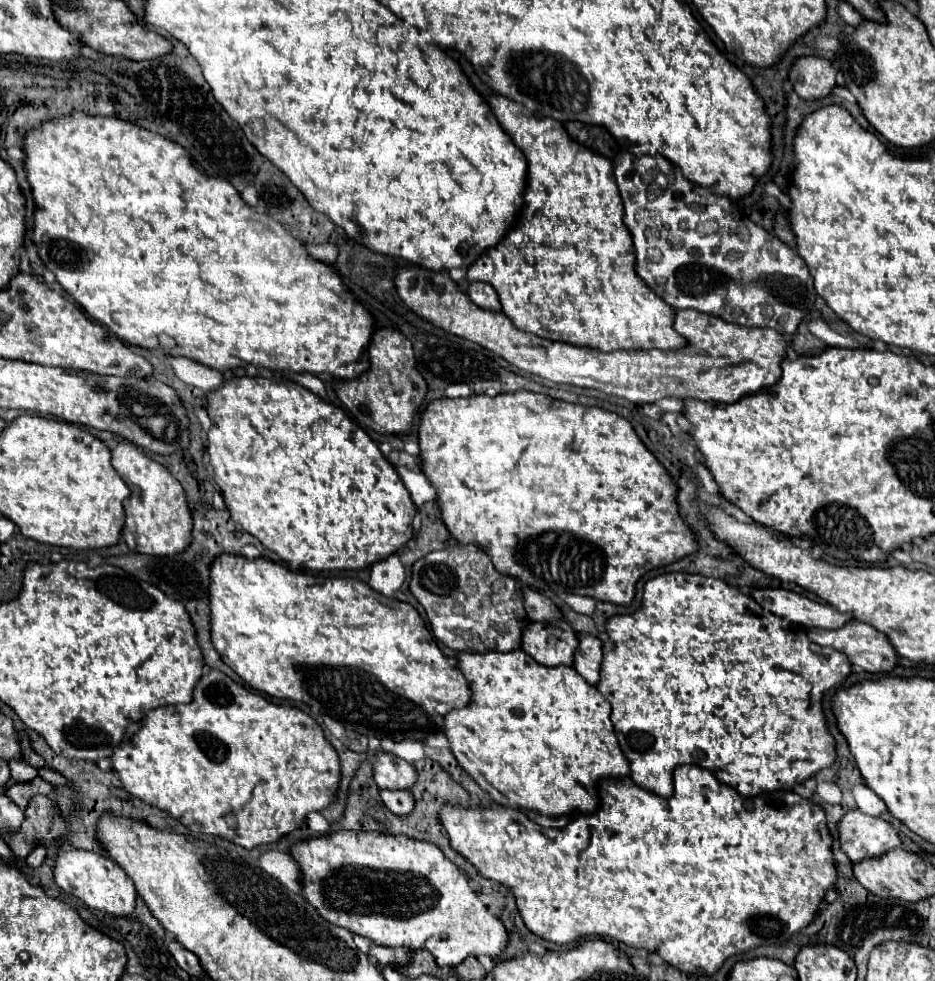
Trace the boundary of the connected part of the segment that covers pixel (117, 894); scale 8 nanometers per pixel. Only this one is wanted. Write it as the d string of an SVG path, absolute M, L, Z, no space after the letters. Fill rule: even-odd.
M66 848L58 850L58 862L54 868L54 880L56 884L68 892L86 902L90 908L102 910L112 916L130 916L136 908L136 886L128 878L120 866L116 866L114 860L104 858L98 852L88 852L88 850L78 850L78 848Z

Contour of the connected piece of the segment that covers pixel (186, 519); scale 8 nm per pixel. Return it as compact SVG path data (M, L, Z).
M120 442L112 450L112 466L132 490L132 496L124 502L126 524L122 530L122 538L128 548L146 556L184 554L192 542L192 512L180 482L162 464L144 456L134 444L128 442Z

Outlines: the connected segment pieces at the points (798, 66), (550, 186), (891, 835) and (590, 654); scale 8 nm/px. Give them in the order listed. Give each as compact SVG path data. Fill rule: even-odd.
M816 56L798 58L794 68L790 70L790 82L794 84L796 94L804 100L826 98L838 86L832 62Z
M490 96L486 100L498 122L528 160L528 188L526 204L514 230L510 230L494 250L486 250L482 258L468 268L468 282L492 284L500 296L502 312L512 324L518 330L540 338L586 346L600 352L686 348L686 338L674 330L674 308L650 290L636 272L634 244L624 224L624 208L612 162L570 140L564 126L554 118L538 116L504 96Z
M852 810L840 820L840 842L854 864L902 846L896 830L884 818L872 818L860 810Z
M580 634L580 650L576 650L576 672L592 686L600 682L600 666L602 666L602 642L596 636Z

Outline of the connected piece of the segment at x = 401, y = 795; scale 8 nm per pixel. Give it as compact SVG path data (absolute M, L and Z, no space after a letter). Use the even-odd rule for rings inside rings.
M382 790L380 798L384 802L384 806L394 814L394 816L408 816L414 810L414 796L412 792L390 792L390 790Z

